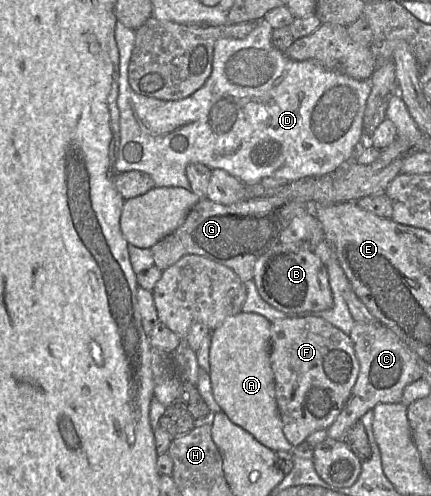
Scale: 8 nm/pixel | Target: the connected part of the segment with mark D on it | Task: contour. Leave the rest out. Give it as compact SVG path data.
M261 19L245 37L218 38L213 48L212 71L205 84L189 97L165 101L137 94L130 87L128 68L135 31L117 20L119 145L115 172L139 171L149 175L155 187L190 190L186 167L191 163L204 164L210 170L225 170L242 183L251 184L267 177L293 182L323 176L350 161L362 133L366 102L371 92L370 81L353 79L313 61L290 59L273 45L273 30L265 19Z

